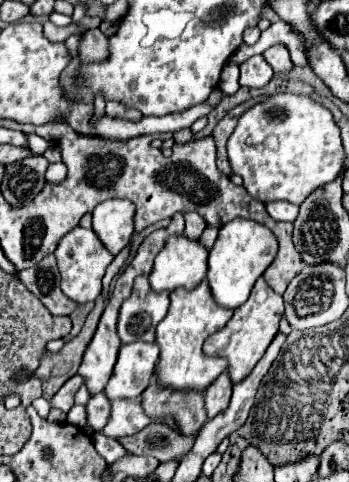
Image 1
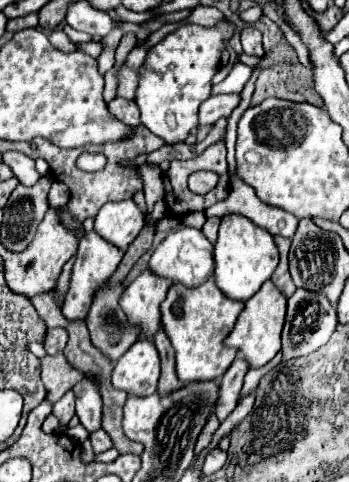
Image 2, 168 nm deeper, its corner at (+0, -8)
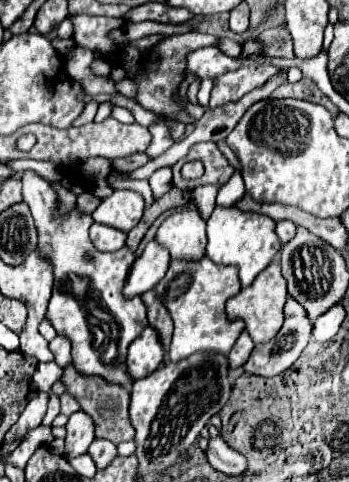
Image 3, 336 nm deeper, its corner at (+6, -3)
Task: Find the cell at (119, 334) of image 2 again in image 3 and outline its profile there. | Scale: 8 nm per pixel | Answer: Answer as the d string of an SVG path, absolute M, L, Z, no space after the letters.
M34 171L24 173L22 195L36 223L38 253L52 265L54 273L54 289L46 319L58 335L70 339L72 363L80 375L98 375L106 379L106 383L128 387L134 383L126 371L128 345L148 327L144 301L138 295L132 299L122 295L128 271L136 259L134 249L122 247L110 255L96 251L88 237L88 229L94 223L92 215L80 213L78 207L60 213L58 193Z

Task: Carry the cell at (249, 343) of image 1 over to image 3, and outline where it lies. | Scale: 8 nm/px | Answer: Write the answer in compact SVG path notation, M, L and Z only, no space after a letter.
M270 263L250 287L242 287L238 295L230 297L226 303L226 313L230 319L242 319L246 323L246 331L250 333L254 343L266 343L274 339L274 335L280 331L284 321L284 303L288 299L286 291L286 279L280 273L280 263Z

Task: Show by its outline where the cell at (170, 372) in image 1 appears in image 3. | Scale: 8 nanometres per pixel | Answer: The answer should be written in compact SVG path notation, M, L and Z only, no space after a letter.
M206 255L198 263L182 263L172 259L166 277L154 287L174 319L174 337L168 351L170 361L186 359L196 351L228 353L244 329L242 321L230 321L226 315L226 301L240 291L236 267L218 267Z

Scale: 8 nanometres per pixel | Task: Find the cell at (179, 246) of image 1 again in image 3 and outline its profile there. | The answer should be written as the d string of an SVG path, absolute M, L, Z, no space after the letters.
M184 209L184 211L176 211L170 217L164 219L164 223L158 227L156 239L160 245L168 247L172 257L180 257L180 259L200 259L204 255L204 247L206 247L206 221L202 219L202 215L196 209Z

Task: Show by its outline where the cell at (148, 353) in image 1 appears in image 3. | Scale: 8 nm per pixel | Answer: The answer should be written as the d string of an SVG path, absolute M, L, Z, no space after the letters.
M148 325L140 337L136 337L128 349L128 373L132 375L132 379L142 379L150 373L154 373L154 369L158 369L162 365L162 361L166 359L166 351L158 339L158 333Z

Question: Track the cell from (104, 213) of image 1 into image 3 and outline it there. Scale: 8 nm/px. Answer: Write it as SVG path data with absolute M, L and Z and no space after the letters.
M118 189L110 197L102 199L98 209L92 213L94 221L116 227L120 231L130 231L138 225L144 213L144 197L138 191Z

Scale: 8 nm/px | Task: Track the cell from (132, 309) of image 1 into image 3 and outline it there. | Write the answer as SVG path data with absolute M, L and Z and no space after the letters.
M156 239L148 241L142 255L136 257L130 269L124 295L134 297L134 295L142 295L144 291L152 289L166 275L168 263L170 263L170 253L166 251L166 247L156 243Z

